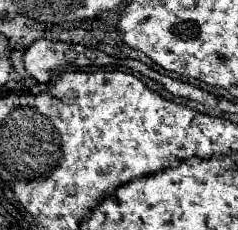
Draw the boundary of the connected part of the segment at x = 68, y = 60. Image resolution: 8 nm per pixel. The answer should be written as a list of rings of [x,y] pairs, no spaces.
[[[40,39],[32,43],[24,53],[24,63],[26,63],[26,71],[34,75],[40,83],[50,83],[52,71],[56,69],[114,65],[112,57],[108,57],[98,49],[84,47],[84,45],[68,45],[50,39],[48,41]]]

